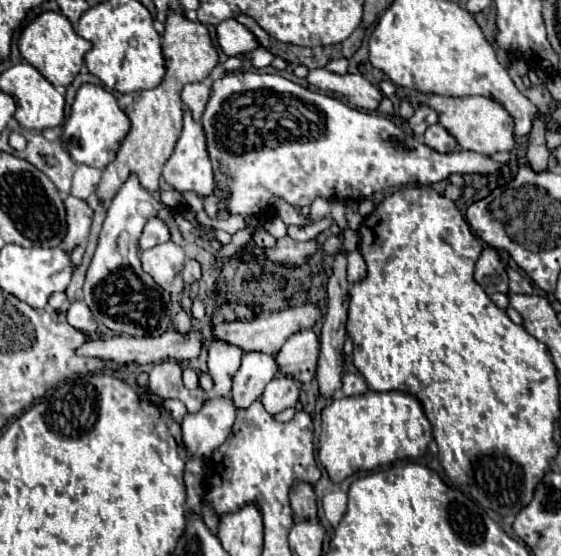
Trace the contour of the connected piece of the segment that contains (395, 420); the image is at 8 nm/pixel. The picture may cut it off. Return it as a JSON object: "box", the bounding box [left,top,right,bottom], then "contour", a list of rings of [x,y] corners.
{"box":[319,391,431,483],"contour":[[[367,391],[355,397],[333,399],[323,409],[323,433],[319,437],[319,461],[325,465],[331,481],[341,483],[357,471],[373,471],[399,459],[417,459],[431,443],[431,423],[421,403],[403,391]]]}

